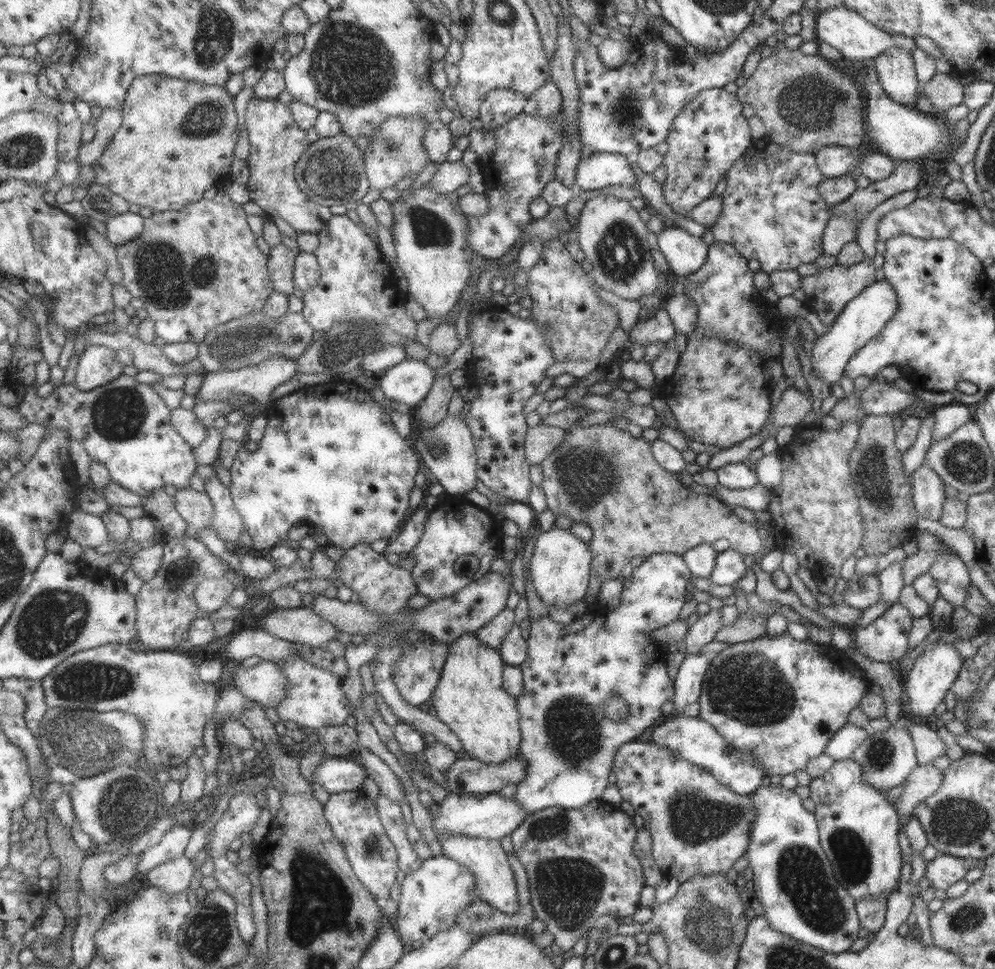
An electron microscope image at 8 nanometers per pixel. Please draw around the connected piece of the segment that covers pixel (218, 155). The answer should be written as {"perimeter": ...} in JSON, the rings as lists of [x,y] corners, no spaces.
{"perimeter":[[[162,74],[137,77],[128,90],[121,129],[92,167],[96,174],[93,182],[82,186],[87,190],[93,183],[108,186],[131,204],[151,207],[154,211],[183,210],[188,204],[203,201],[207,190],[221,187],[228,181],[233,166],[233,154],[239,142],[233,97],[223,86]]]}

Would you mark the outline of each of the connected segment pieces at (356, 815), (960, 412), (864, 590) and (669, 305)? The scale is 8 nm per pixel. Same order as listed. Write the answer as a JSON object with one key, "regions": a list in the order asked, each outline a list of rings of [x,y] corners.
{"regions":[[[[363,790],[331,794],[325,803],[325,817],[332,824],[337,839],[345,846],[357,877],[371,894],[383,901],[391,896],[391,888],[397,882],[397,872],[401,870],[399,853],[381,821],[378,808],[357,808],[361,798],[365,798]]],[[[952,402],[947,405],[939,405],[931,409],[934,425],[932,428],[932,441],[942,439],[957,430],[962,424],[970,420],[967,405]]],[[[853,574],[847,580],[843,595],[843,603],[846,606],[863,610],[873,606],[880,600],[879,581],[876,575],[861,576]]],[[[676,291],[674,296],[665,302],[663,310],[669,315],[675,334],[687,338],[696,328],[697,307],[685,293]]]]}

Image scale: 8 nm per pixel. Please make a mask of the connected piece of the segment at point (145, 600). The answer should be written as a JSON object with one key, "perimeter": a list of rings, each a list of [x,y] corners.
{"perimeter":[[[193,532],[190,535],[188,533],[182,535],[173,535],[167,537],[163,542],[164,545],[164,557],[157,571],[157,574],[153,579],[144,581],[140,591],[136,595],[137,601],[137,627],[138,638],[143,644],[147,644],[150,649],[154,650],[181,650],[181,642],[184,640],[189,641],[189,627],[192,623],[199,618],[200,606],[196,599],[197,589],[200,584],[208,578],[223,578],[230,569],[229,564],[215,556],[205,541],[199,540],[196,534]]]}

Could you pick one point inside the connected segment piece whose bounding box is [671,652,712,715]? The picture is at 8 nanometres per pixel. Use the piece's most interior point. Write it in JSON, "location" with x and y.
{"location":[687,684]}

